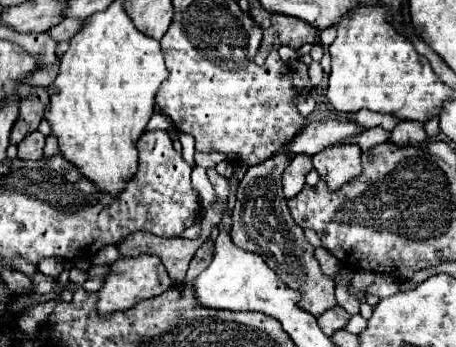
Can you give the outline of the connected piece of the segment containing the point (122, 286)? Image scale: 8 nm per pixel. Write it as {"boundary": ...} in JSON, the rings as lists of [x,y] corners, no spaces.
{"boundary":[[[137,255],[137,257],[119,257],[109,265],[109,273],[103,277],[103,285],[97,291],[97,313],[107,315],[115,311],[125,311],[145,301],[149,297],[157,297],[169,289],[169,275],[165,265],[155,255]]]}

